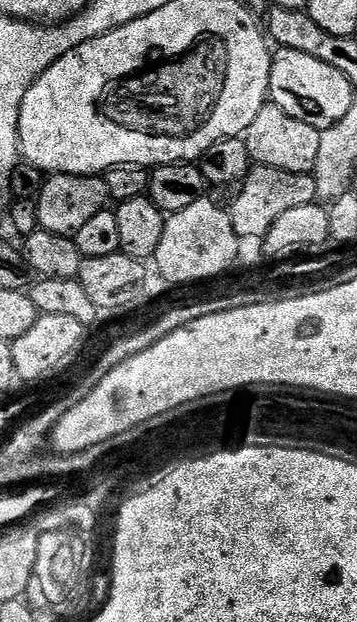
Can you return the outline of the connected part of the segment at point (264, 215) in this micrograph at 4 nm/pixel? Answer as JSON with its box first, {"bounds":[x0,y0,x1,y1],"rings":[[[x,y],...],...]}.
{"bounds":[229,165,318,239],"rings":[[[254,165],[240,183],[241,191],[237,194],[233,206],[229,210],[229,219],[238,239],[257,238],[264,239],[265,234],[290,208],[303,208],[314,205],[318,201],[317,182],[312,174],[300,174],[299,172],[283,172],[279,168]]]}

